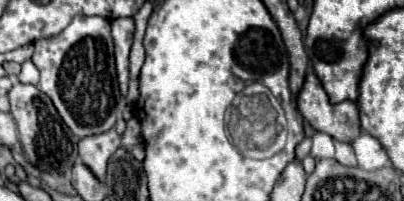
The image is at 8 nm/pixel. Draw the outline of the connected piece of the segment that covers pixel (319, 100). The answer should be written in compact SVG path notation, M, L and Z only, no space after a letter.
M314 72L306 76L306 84L296 98L300 114L308 124L340 142L354 142L360 136L358 108L352 100L332 104Z

